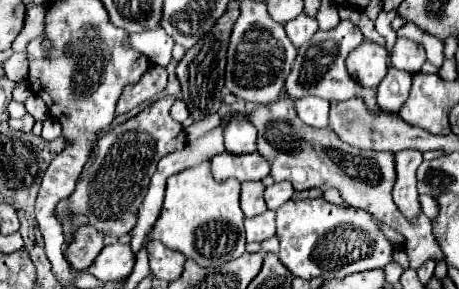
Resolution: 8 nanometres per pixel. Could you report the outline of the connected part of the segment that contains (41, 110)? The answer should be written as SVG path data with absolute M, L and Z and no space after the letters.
M33 93L27 98L25 108L27 108L27 112L29 112L29 114L31 114L31 116L33 116L37 122L43 122L43 120L49 116L45 102L40 96L37 96L37 94Z

